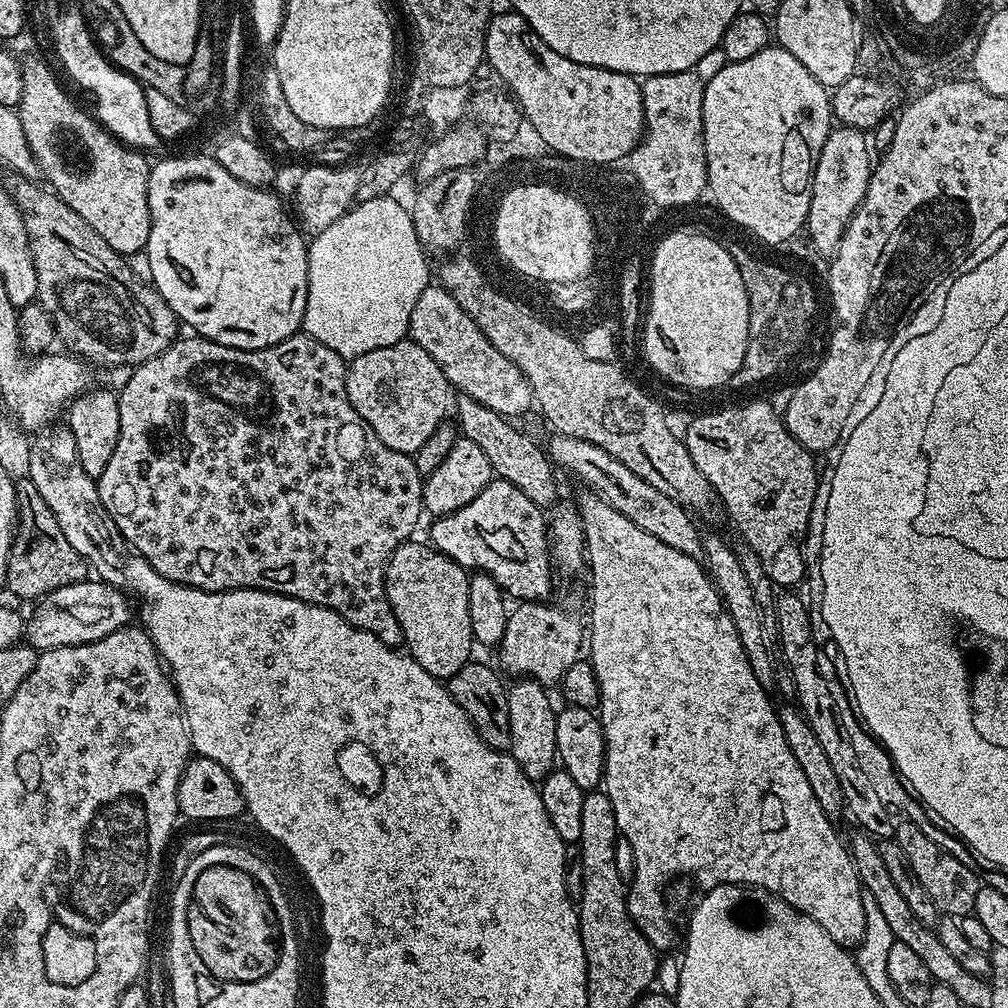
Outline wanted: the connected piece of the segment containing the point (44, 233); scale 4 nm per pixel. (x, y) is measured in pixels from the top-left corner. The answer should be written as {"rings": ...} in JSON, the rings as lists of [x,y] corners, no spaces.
{"rings":[[[17,175],[16,181],[10,184],[12,200],[18,206],[18,210],[22,214],[22,222],[26,226],[26,238],[30,242],[30,254],[34,258],[34,268],[38,270],[38,290],[36,291],[36,300],[50,314],[50,318],[56,327],[56,335],[59,343],[69,353],[75,354],[81,360],[89,365],[95,364],[128,364],[127,366],[135,366],[137,364],[145,364],[150,358],[154,358],[158,354],[162,354],[162,350],[166,350],[178,339],[178,321],[174,310],[170,310],[170,306],[160,297],[159,292],[152,287],[151,283],[139,280],[132,273],[132,268],[127,259],[121,256],[119,252],[114,251],[104,239],[97,234],[94,226],[90,226],[90,222],[86,222],[78,214],[74,214],[74,210],[70,210],[70,206],[66,206],[66,202],[62,202],[62,198],[56,195],[55,192],[49,190],[43,183],[36,180],[27,180],[25,176]]]}

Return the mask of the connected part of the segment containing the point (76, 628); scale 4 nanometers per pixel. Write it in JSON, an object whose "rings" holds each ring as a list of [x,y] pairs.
{"rings":[[[85,578],[74,582],[70,586],[62,586],[58,590],[54,590],[50,594],[41,596],[35,601],[32,617],[27,617],[24,625],[23,639],[30,647],[36,648],[40,652],[45,652],[51,648],[61,648],[62,646],[78,646],[79,644],[89,644],[90,642],[98,642],[102,638],[106,638],[106,634],[114,634],[120,628],[129,627],[134,620],[134,612],[132,616],[133,601],[129,599],[123,592],[119,592],[114,586],[105,584],[99,578]]]}

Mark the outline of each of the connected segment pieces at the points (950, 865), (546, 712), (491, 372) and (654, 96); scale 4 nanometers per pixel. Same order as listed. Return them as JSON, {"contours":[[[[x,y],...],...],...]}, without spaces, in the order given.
{"contours":[[[[904,818],[901,821],[895,825],[894,838],[898,846],[902,846],[902,854],[906,854],[918,882],[922,882],[926,894],[930,894],[937,913],[957,918],[974,913],[974,898],[978,898],[978,890],[982,887],[980,877],[970,870],[970,866],[962,866],[954,854],[942,850],[934,838],[926,838],[913,820]]],[[[523,677],[513,681],[512,684],[507,687],[507,718],[510,722],[508,753],[518,762],[519,768],[527,777],[533,782],[539,782],[553,771],[556,764],[557,711],[550,704],[547,694],[549,691],[536,680]]],[[[429,286],[422,290],[410,314],[408,336],[422,346],[422,350],[426,350],[434,362],[438,362],[442,374],[446,374],[449,385],[457,393],[474,398],[482,402],[482,406],[490,406],[490,410],[509,418],[517,418],[528,407],[533,407],[528,379],[520,373],[518,366],[514,366],[514,362],[510,362],[510,358],[494,350],[486,334],[478,330],[470,314],[466,314],[466,310],[454,302],[445,288]]],[[[695,71],[671,72],[647,77],[640,85],[642,106],[644,107],[644,134],[636,149],[626,157],[626,165],[636,179],[639,191],[649,193],[659,200],[662,207],[681,201],[692,200],[700,186],[705,182],[706,158],[704,157],[704,131],[702,130],[702,98],[704,97],[703,79],[696,77]]]]}

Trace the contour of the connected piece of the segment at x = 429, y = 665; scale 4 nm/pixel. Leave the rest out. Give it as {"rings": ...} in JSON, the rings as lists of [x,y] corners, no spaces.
{"rings":[[[431,543],[399,544],[384,570],[386,598],[398,618],[407,651],[431,676],[447,680],[473,659],[474,641],[468,609],[469,573],[458,562],[442,554]]]}

